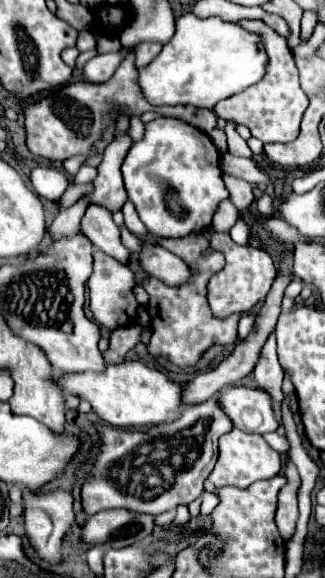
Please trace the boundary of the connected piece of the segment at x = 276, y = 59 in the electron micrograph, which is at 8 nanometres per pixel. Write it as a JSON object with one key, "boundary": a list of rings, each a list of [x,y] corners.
{"boundary":[[[239,21],[239,25],[263,35],[265,49],[269,55],[267,75],[263,81],[245,89],[243,93],[219,101],[215,105],[215,113],[217,113],[217,117],[221,117],[225,121],[235,121],[237,125],[247,125],[251,135],[257,137],[261,143],[289,143],[299,135],[299,121],[303,117],[303,111],[309,105],[309,99],[305,97],[305,93],[299,85],[299,73],[295,67],[293,53],[287,47],[287,41],[281,35],[277,35],[271,27],[267,27],[263,21]]]}

